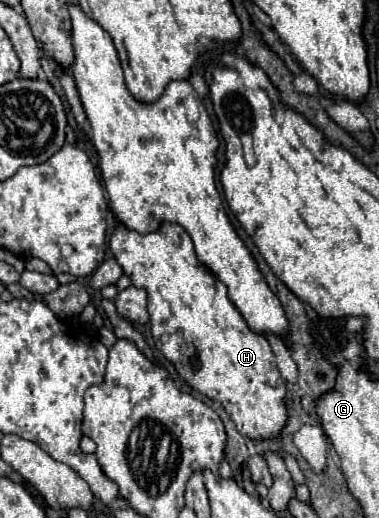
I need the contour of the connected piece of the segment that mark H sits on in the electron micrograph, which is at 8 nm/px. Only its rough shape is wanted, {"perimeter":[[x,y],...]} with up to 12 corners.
{"perimeter":[[180,224],[110,250],[146,290],[156,348],[242,436],[278,436],[266,338]]}

